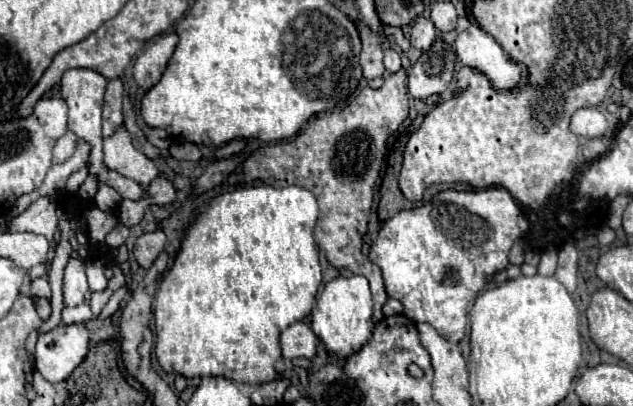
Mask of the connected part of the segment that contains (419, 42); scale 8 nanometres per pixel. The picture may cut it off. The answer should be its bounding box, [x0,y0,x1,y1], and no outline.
[410,17,436,51]

